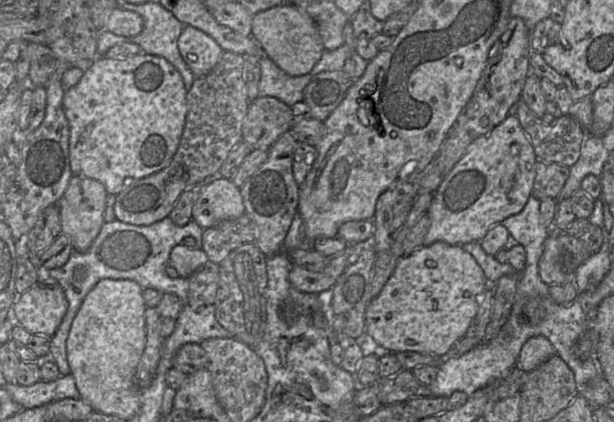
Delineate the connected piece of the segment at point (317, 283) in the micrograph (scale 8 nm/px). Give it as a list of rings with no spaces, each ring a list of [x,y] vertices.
[[[347,245],[347,247],[329,257],[328,264],[321,271],[310,271],[293,264],[289,281],[297,290],[305,293],[330,292],[338,277],[348,265],[356,260],[360,245]]]

